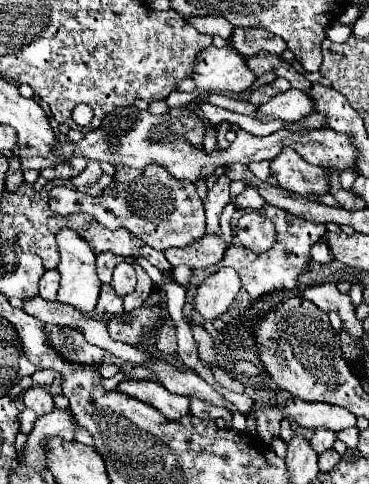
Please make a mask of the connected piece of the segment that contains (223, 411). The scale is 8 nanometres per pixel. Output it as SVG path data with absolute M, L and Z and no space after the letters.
M190 398L190 414L196 416L196 418L210 418L210 420L224 418L228 423L233 418L233 414L228 408L214 406L214 404L208 404L208 402L202 402L200 398Z

